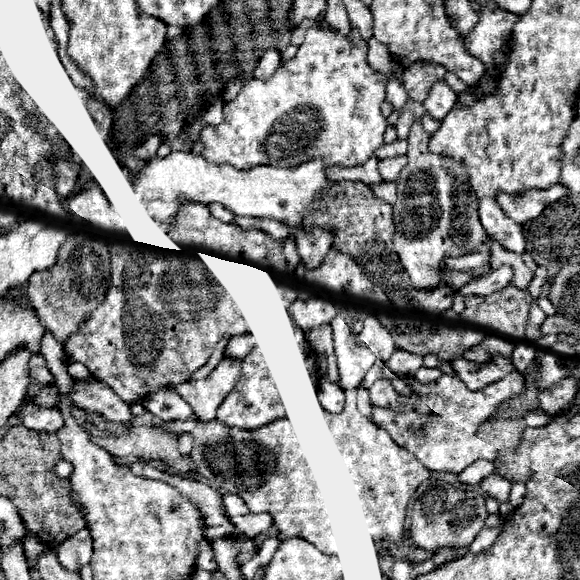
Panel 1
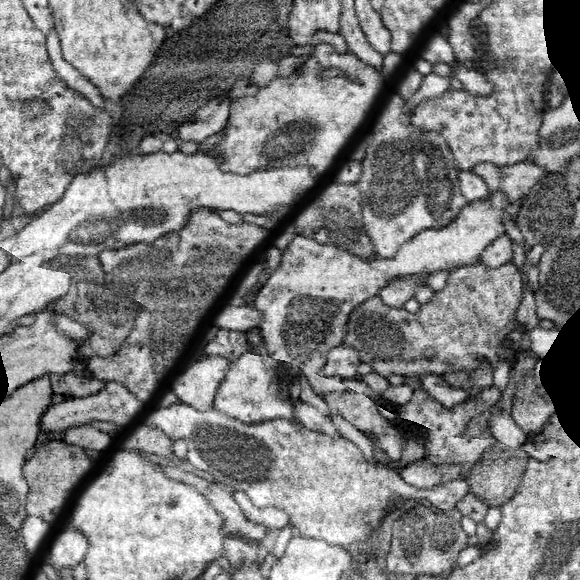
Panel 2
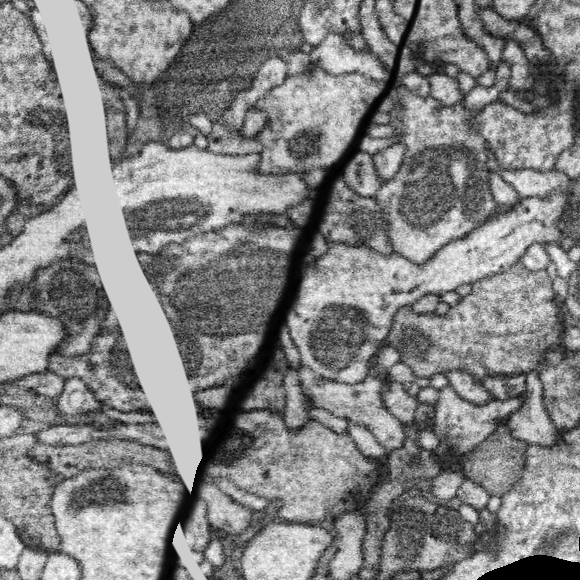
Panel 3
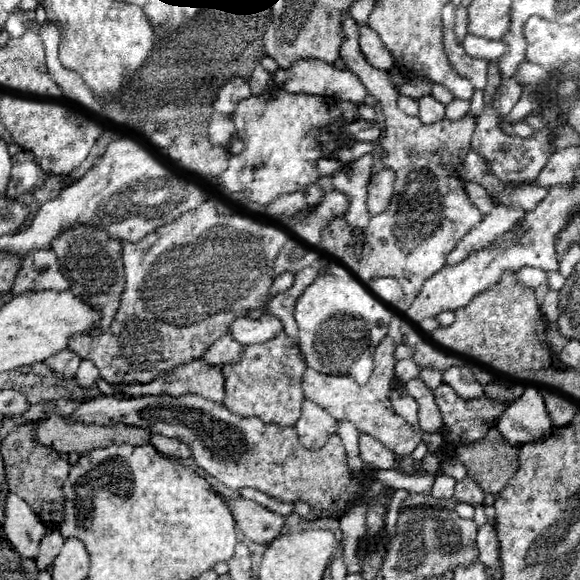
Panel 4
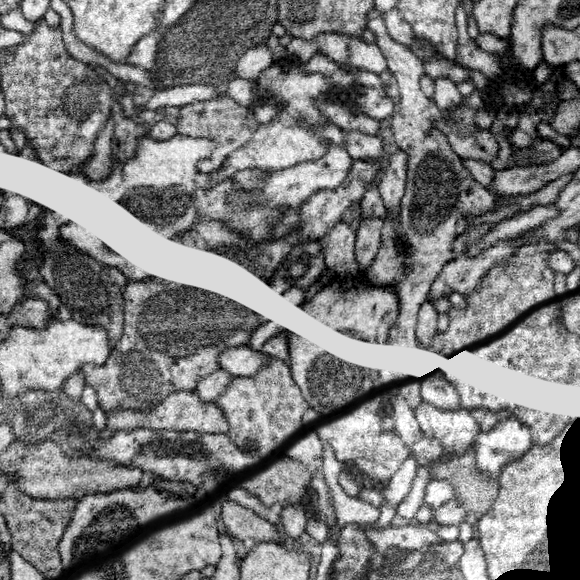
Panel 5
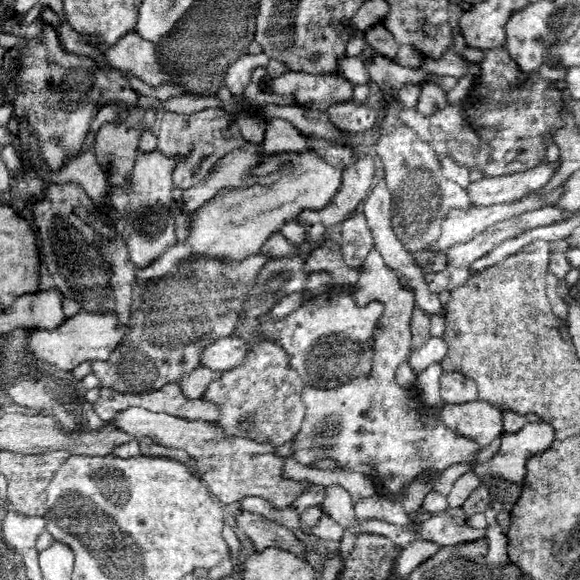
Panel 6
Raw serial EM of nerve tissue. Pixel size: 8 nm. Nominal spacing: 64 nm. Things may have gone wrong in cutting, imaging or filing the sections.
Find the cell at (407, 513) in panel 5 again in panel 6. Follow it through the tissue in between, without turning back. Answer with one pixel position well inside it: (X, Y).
(438, 503)

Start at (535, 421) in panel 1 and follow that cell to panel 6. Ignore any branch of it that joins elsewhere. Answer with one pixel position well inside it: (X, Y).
(518, 447)

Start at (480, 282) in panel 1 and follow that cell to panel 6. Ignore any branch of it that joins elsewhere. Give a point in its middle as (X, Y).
(558, 265)

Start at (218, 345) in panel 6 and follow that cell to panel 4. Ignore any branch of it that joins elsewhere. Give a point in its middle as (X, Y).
(248, 331)

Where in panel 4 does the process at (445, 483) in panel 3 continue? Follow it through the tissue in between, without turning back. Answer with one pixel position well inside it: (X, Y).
(443, 487)

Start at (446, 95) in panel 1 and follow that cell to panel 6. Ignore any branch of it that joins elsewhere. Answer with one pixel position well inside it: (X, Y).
(434, 98)

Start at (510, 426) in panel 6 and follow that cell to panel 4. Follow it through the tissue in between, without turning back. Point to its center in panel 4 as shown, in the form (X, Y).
(495, 391)

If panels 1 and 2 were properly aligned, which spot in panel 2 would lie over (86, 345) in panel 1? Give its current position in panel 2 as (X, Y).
(113, 363)

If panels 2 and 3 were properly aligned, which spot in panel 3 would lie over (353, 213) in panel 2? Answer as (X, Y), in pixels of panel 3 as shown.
(387, 217)

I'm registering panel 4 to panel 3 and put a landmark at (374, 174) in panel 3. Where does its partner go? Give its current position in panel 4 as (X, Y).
(369, 197)

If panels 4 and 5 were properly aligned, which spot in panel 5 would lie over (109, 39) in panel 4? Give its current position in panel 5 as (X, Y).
(124, 16)

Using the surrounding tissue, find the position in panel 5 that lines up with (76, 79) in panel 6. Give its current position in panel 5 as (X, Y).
(86, 86)

